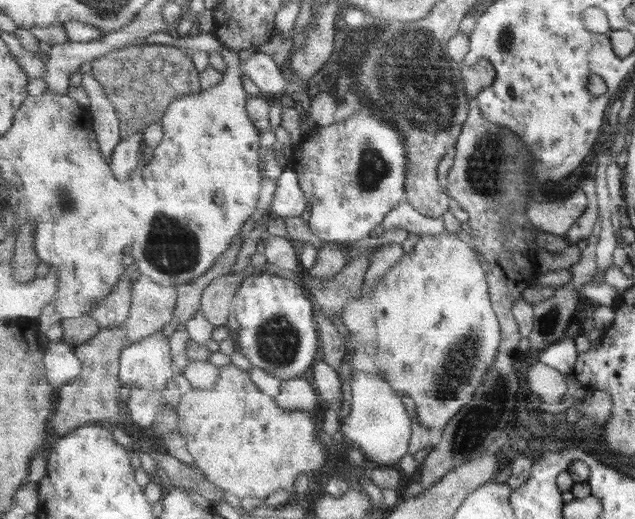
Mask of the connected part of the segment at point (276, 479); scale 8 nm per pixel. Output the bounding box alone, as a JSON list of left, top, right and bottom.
[179,364,328,500]

